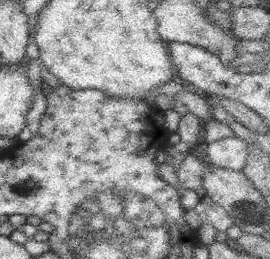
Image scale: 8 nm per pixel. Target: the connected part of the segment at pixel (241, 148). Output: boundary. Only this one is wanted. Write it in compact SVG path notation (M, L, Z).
M234 136L208 145L206 156L219 168L242 171L248 161L248 143Z

